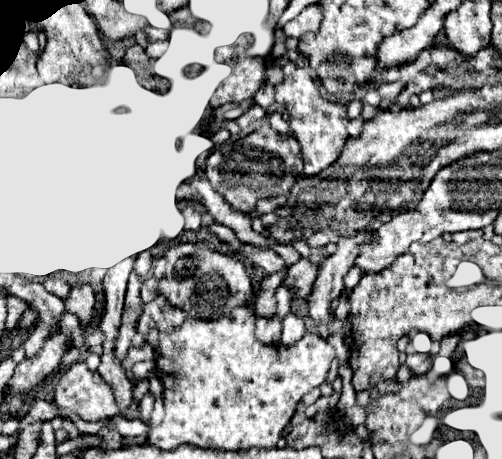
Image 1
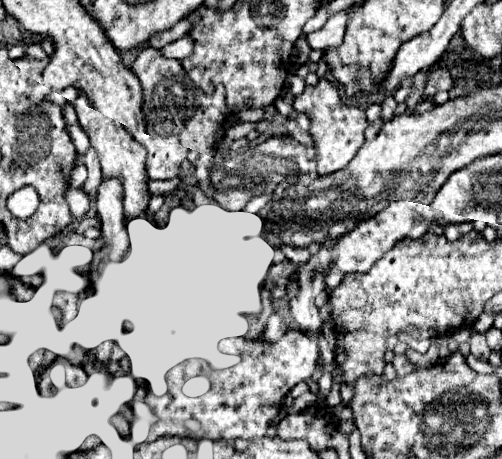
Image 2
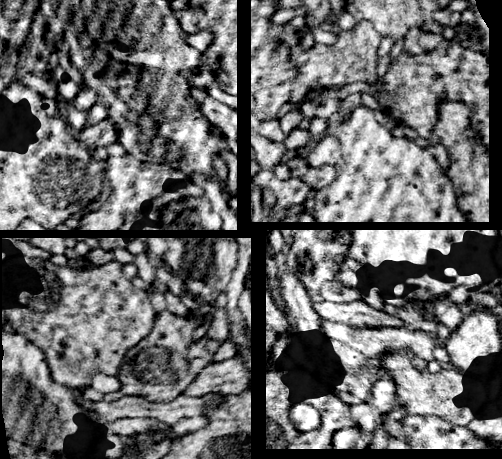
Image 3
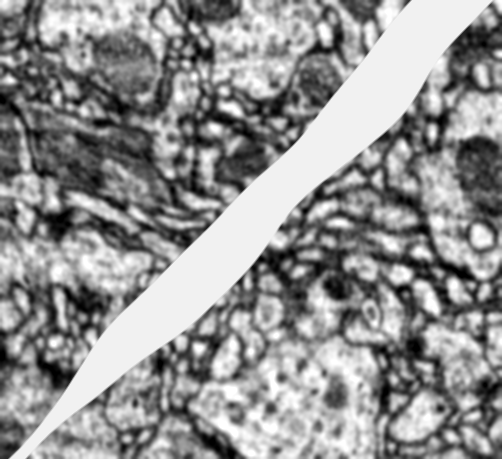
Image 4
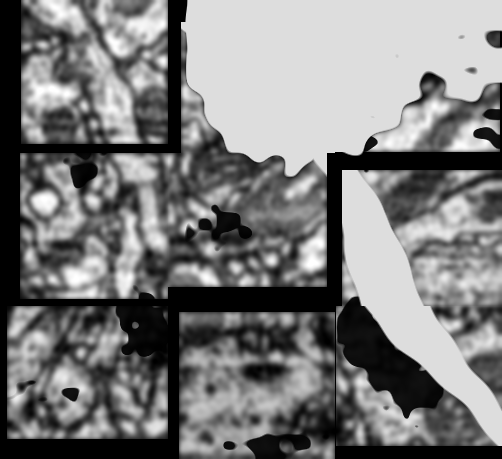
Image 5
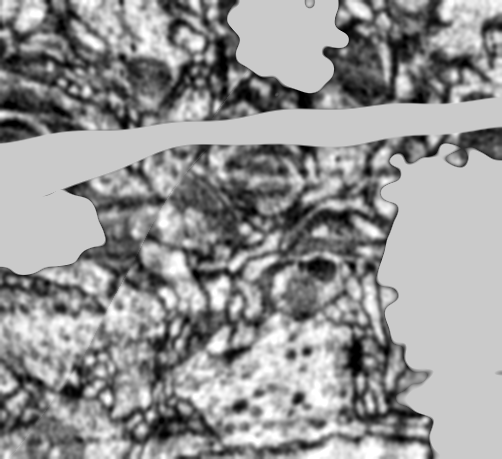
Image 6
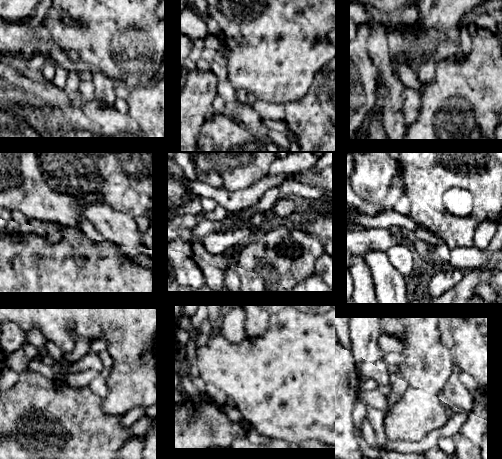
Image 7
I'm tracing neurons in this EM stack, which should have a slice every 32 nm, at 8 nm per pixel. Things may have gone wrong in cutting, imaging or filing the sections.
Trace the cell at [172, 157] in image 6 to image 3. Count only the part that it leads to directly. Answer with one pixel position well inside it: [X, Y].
[132, 187]

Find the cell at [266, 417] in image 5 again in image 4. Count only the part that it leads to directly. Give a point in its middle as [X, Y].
[317, 411]

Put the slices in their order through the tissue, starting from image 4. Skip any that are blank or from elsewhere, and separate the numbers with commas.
4, 3, 7, 6, 1, 2, 5

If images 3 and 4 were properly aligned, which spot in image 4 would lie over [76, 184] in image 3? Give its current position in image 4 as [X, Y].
[131, 75]

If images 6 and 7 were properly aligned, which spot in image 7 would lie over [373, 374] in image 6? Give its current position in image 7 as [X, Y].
[371, 398]

